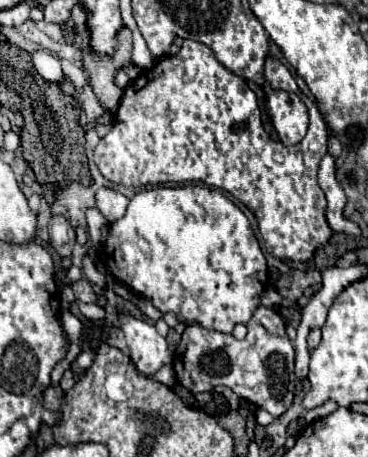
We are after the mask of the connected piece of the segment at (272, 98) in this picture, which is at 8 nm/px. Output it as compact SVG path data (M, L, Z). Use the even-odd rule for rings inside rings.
M266 88L266 110L284 146L298 144L308 130L308 110L298 94Z

